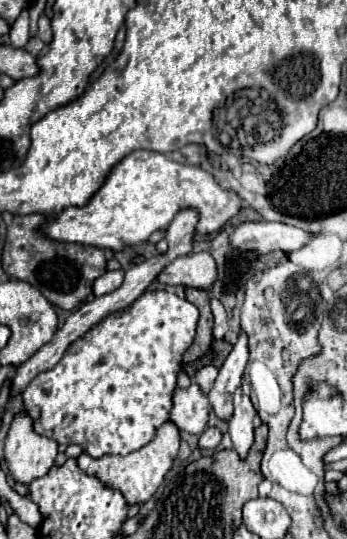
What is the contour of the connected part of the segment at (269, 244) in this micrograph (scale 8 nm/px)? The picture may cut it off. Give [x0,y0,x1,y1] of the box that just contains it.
[230,222,312,254]

